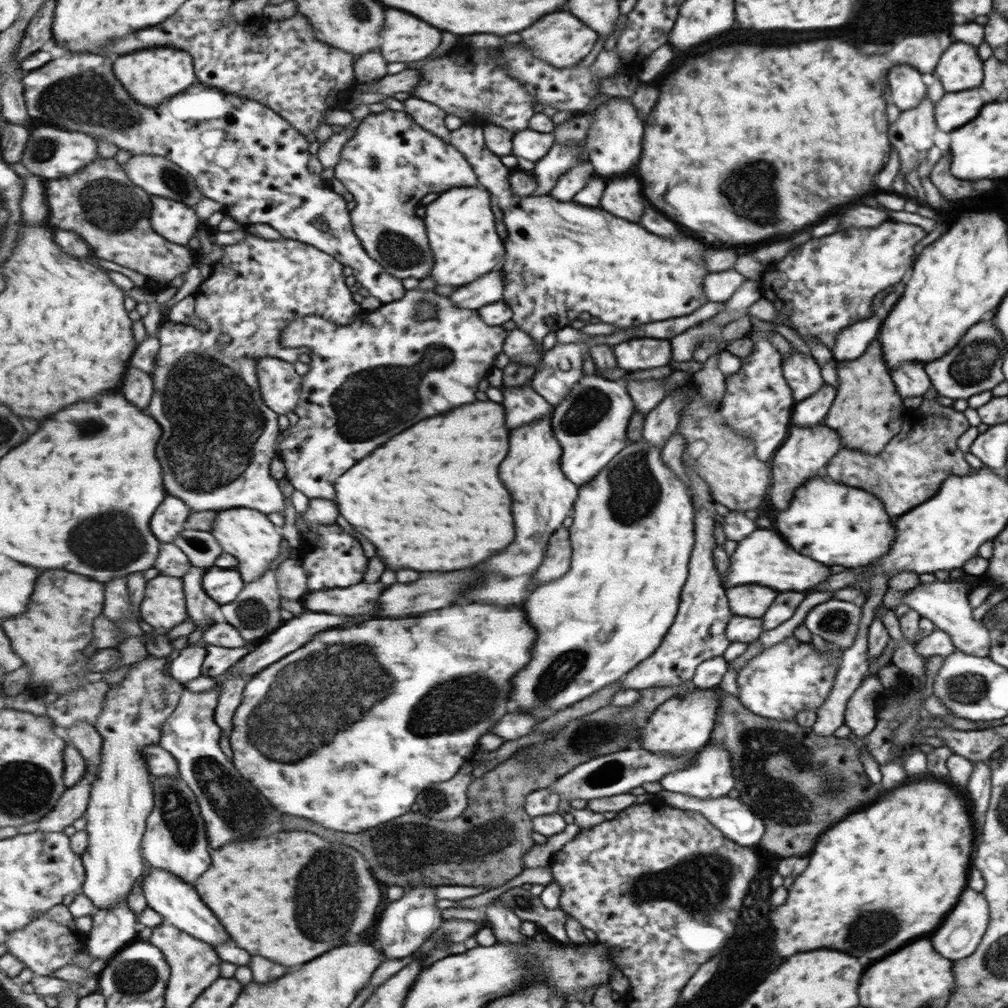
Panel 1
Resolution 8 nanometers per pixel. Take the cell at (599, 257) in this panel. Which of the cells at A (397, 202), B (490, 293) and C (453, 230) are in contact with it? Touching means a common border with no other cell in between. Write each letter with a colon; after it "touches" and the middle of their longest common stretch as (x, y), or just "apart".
A: touches (468, 160)
B: touches (504, 282)
C: touches (506, 252)

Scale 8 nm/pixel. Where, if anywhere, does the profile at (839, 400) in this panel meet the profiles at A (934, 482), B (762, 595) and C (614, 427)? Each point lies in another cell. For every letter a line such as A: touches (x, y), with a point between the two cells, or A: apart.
A: touches (867, 453)
B: apart
C: apart

